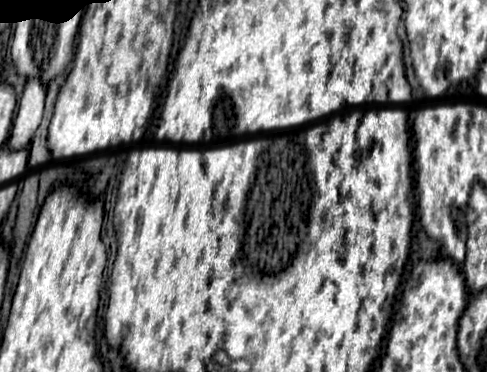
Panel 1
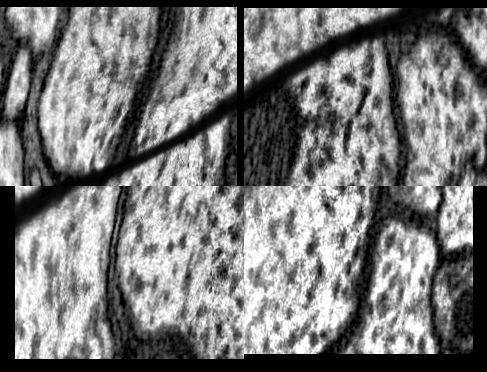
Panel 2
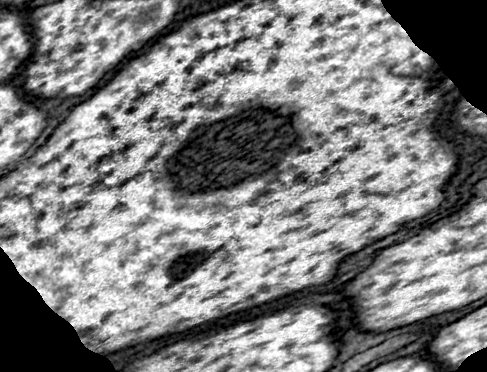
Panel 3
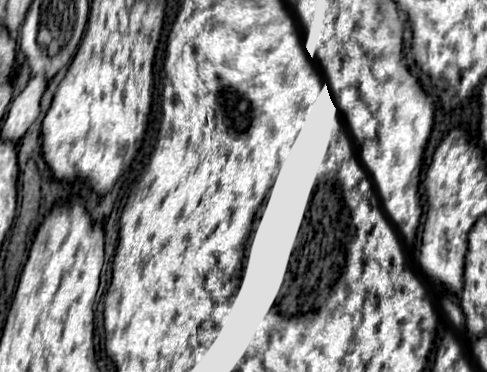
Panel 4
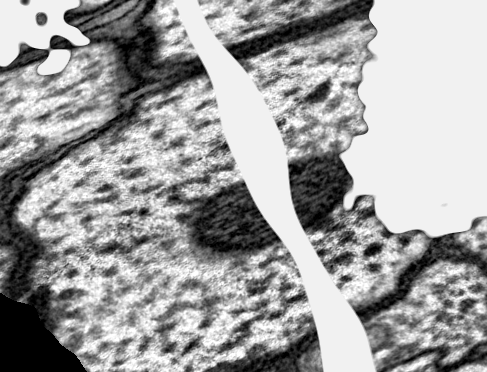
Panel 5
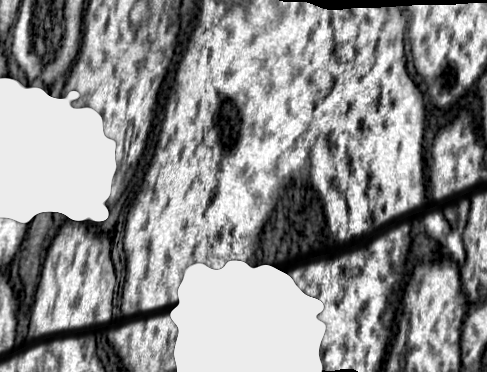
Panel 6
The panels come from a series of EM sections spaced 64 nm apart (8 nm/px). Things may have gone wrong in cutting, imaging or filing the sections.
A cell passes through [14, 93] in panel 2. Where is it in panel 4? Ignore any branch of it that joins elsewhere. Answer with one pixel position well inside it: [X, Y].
[22, 113]

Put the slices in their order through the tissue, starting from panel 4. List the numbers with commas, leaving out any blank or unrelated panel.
4, 6, 1, 3, 5, 2

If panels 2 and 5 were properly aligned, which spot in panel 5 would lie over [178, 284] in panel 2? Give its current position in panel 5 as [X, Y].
[79, 210]

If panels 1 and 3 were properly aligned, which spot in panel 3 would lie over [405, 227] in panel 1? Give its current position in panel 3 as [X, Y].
[186, 25]

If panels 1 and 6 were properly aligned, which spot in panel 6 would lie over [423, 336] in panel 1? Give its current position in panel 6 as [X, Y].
[421, 337]

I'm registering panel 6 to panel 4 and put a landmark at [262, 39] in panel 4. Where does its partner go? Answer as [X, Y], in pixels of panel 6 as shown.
[258, 60]

